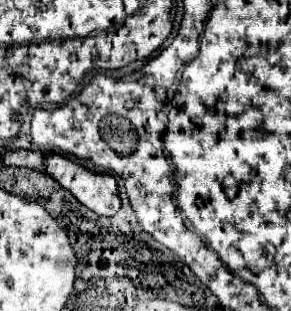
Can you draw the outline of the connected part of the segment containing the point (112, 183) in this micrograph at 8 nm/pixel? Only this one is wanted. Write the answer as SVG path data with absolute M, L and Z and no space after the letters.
M24 152L26 158L22 158L22 164L20 166L28 166L32 170L40 170L42 162L46 162L46 172L58 182L62 184L78 202L82 202L86 208L90 208L92 212L96 212L98 216L114 216L120 206L122 206L122 200L118 196L118 186L116 186L116 180L110 176L110 174L96 174L96 172L90 172L86 168L82 168L80 164L64 158L62 154L58 152Z

